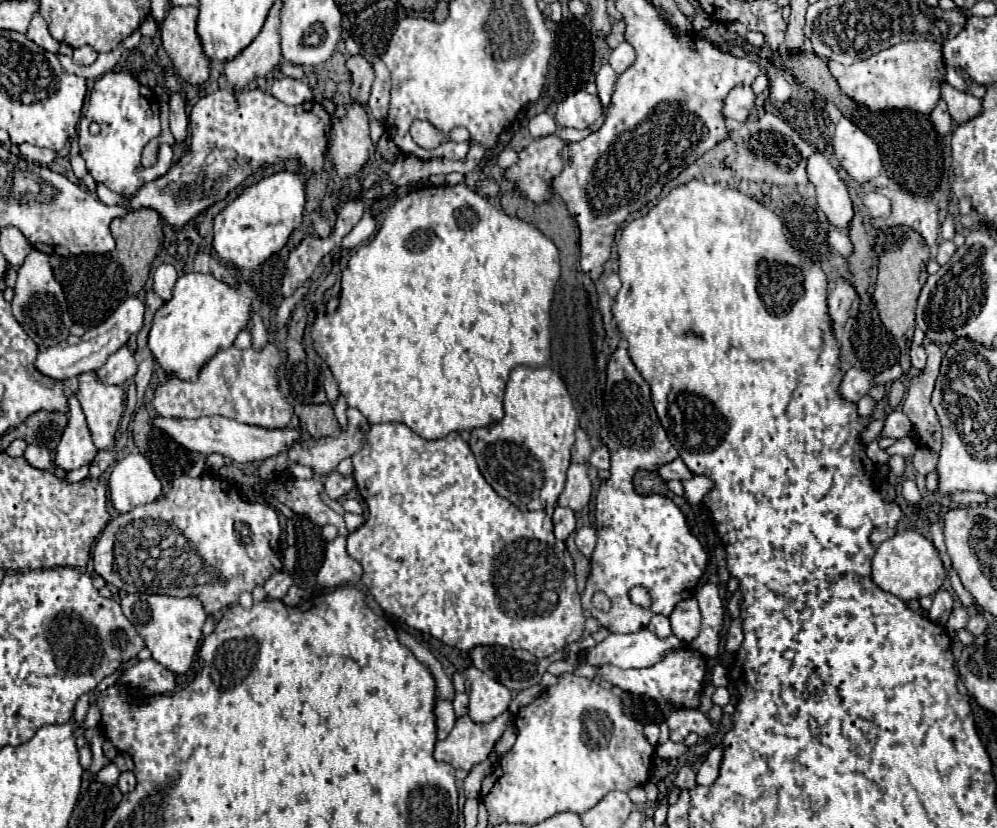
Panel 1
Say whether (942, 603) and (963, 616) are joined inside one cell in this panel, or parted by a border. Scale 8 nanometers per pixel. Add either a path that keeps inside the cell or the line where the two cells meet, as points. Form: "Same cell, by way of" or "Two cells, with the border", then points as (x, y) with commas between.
Two cells, with the border (945, 627), (947, 621), (949, 620), (949, 617), (951, 616), (951, 613), (953, 612), (953, 609), (955, 608)

